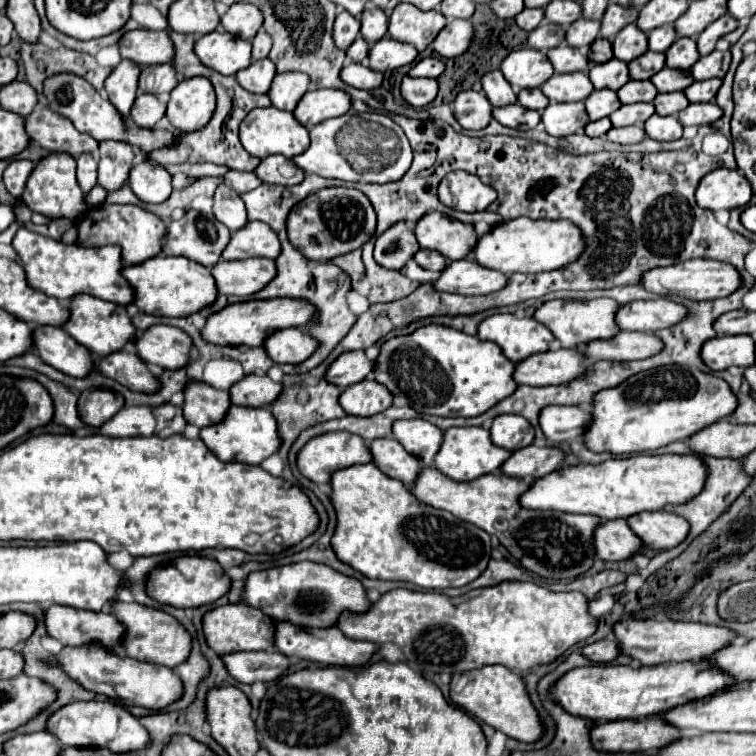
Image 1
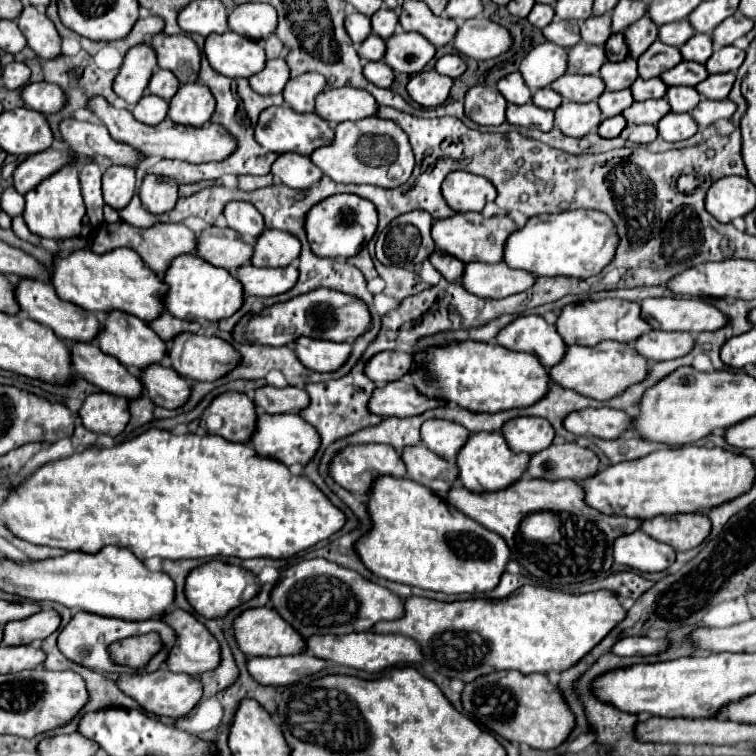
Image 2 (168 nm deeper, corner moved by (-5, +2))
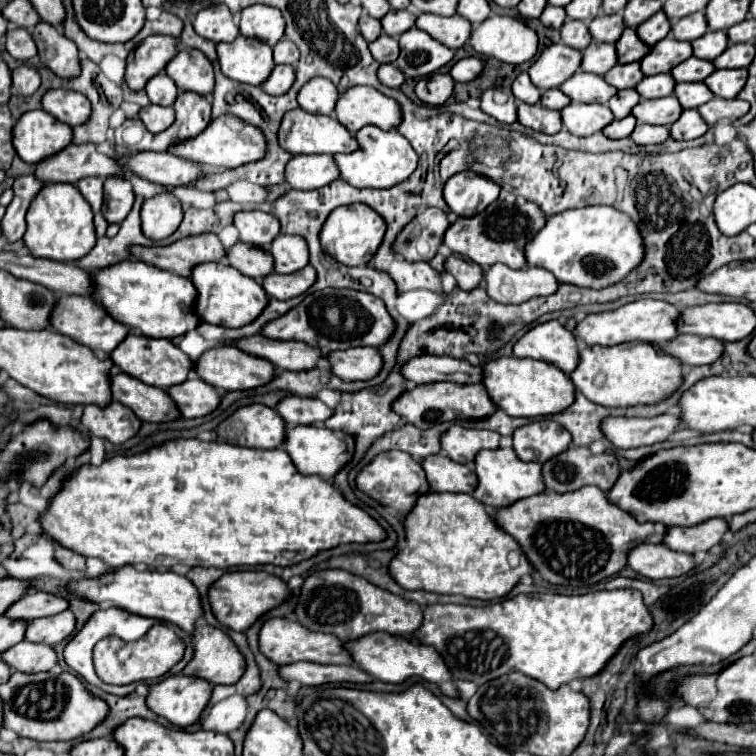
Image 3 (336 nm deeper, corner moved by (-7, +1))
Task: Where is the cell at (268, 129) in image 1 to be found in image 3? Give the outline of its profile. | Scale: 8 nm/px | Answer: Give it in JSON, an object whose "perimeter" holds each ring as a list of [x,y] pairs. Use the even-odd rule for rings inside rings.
{"perimeter":[[[293,109],[293,111],[283,115],[283,121],[281,121],[279,131],[277,131],[277,141],[279,141],[281,149],[289,151],[291,155],[301,155],[301,153],[333,155],[333,153],[351,153],[353,149],[357,149],[353,135],[345,127],[341,127],[341,123],[335,121],[335,117],[313,115],[313,113],[307,113],[303,109]]]}

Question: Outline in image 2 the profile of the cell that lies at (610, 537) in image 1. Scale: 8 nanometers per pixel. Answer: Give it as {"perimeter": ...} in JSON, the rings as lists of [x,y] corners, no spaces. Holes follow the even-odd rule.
{"perimeter":[[[641,530],[615,540],[615,562],[641,572],[667,570],[675,562],[675,554],[671,546],[653,540]]]}

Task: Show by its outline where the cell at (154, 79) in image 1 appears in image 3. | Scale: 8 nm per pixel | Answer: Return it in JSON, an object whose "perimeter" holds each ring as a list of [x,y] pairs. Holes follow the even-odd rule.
{"perimeter":[[[165,71],[157,73],[153,79],[149,79],[147,87],[145,87],[145,93],[149,97],[151,103],[157,103],[157,105],[173,105],[173,101],[177,99],[177,85],[171,77],[167,77]]]}

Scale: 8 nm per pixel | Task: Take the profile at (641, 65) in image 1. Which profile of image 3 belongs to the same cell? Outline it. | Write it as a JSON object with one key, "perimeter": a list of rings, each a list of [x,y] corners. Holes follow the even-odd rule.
{"perimeter":[[[665,37],[665,41],[659,41],[651,47],[651,53],[641,59],[641,71],[643,75],[657,75],[657,73],[669,73],[675,65],[689,59],[691,43],[677,41],[673,37]]]}

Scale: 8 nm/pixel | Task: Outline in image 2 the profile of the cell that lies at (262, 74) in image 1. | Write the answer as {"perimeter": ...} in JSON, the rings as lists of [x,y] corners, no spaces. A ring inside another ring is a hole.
{"perimeter":[[[283,58],[267,60],[267,66],[263,68],[263,72],[249,78],[251,88],[257,94],[279,94],[283,92],[287,80],[289,80],[289,66]]]}

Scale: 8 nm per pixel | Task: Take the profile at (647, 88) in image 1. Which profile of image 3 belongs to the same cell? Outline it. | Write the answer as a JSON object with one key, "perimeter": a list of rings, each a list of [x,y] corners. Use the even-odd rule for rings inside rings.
{"perimeter":[[[669,73],[665,75],[653,75],[653,77],[645,77],[635,89],[643,99],[659,99],[659,97],[667,97],[673,93],[675,81],[673,77],[669,77]]]}

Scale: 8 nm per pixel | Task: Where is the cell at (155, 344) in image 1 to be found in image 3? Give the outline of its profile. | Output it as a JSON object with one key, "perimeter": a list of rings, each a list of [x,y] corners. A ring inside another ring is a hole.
{"perimeter":[[[213,347],[207,349],[193,365],[193,371],[211,387],[221,389],[221,391],[235,391],[235,389],[251,389],[251,387],[259,387],[265,385],[273,379],[273,365],[261,357],[249,355],[245,351],[241,351],[239,347]]]}

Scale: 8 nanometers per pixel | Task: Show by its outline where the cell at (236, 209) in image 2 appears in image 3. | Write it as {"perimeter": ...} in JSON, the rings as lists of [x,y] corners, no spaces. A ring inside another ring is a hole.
{"perimeter":[[[239,211],[235,213],[235,227],[239,229],[239,239],[267,249],[273,237],[279,235],[279,221],[263,211]]]}

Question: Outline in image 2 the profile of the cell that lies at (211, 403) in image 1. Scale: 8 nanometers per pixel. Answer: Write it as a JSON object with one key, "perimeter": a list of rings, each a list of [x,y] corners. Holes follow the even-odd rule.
{"perimeter":[[[225,392],[217,396],[211,406],[205,410],[201,418],[201,428],[205,428],[207,414],[221,416],[223,424],[213,434],[229,440],[229,442],[241,442],[247,444],[255,432],[257,424],[257,408],[251,404],[251,398],[241,392]]]}

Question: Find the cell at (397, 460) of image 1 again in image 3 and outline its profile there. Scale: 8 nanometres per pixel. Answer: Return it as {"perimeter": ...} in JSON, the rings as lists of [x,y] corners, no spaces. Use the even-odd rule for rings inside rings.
{"perimeter":[[[443,453],[429,455],[421,461],[431,491],[437,493],[473,493],[477,487],[477,475],[471,465],[461,465],[445,457]]]}

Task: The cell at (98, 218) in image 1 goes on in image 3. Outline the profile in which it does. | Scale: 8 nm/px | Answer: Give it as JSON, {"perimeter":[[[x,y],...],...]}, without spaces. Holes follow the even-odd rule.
{"perimeter":[[[199,233],[191,237],[183,237],[171,245],[131,245],[129,253],[137,261],[145,261],[159,269],[189,277],[193,265],[205,261],[221,261],[225,257],[225,249],[215,233]]]}

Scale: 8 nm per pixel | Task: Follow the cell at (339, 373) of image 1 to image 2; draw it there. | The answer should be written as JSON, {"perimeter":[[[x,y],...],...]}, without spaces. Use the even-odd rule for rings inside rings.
{"perimeter":[[[381,352],[369,360],[365,372],[373,382],[389,384],[405,376],[411,370],[411,364],[415,364],[411,352]]]}

